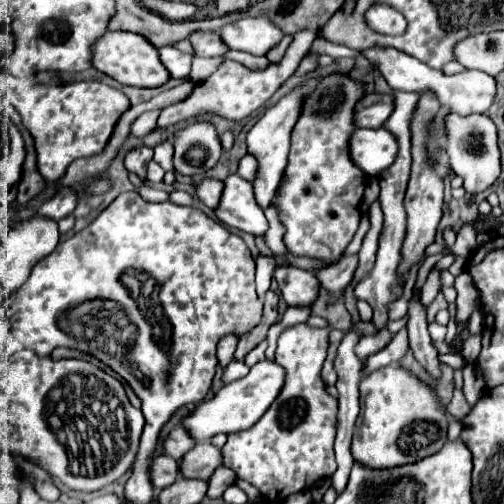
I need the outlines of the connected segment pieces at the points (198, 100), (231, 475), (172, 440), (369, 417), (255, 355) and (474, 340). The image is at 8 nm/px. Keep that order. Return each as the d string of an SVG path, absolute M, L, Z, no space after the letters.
M311 30L295 32L293 42L289 44L283 60L279 64L269 64L265 70L251 70L251 68L247 68L247 66L243 66L239 62L225 60L215 74L211 74L205 82L195 86L193 94L187 100L165 108L163 110L163 122L159 120L159 126L167 128L167 126L173 126L173 124L179 124L183 120L195 118L199 114L209 114L209 112L219 114L225 120L235 120L235 122L247 118L251 112L261 108L273 96L273 92L297 70L299 62L309 52L315 38L317 38L317 32L311 32Z
M219 466L219 468L215 470L215 474L209 478L209 492L207 492L207 496L209 496L209 498L221 498L223 492L225 492L229 486L235 484L235 480L237 480L237 476L235 476L235 472L231 472L231 468Z
M177 426L165 440L165 454L173 456L175 460L181 460L181 456L185 456L187 450L191 450L193 446L195 446L195 438L183 426Z
M401 366L375 370L361 382L361 390L371 390L365 398L361 430L353 434L353 458L369 468L389 468L435 454L447 440L447 414L439 396L421 378Z
M263 340L263 342L261 342L257 348L253 348L253 350L251 350L251 352L245 356L245 364L247 364L247 366L257 364L257 362L261 360L261 356L265 354L265 350L267 350L267 342Z
M473 334L464 343L463 356L465 356L469 362L475 362L477 352L481 351L481 338L481 334Z

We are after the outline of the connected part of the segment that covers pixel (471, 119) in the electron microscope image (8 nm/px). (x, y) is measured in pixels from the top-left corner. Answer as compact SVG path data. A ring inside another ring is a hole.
M449 112L445 116L445 136L447 136L447 158L457 176L463 178L463 188L467 196L479 194L487 190L497 176L501 174L501 152L497 144L497 126L491 122L487 114L471 114L471 116L459 116L455 112Z

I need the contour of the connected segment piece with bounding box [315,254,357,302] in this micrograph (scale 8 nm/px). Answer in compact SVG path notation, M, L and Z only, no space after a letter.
M353 254L353 256L343 256L339 262L335 262L331 266L323 266L323 268L315 270L321 286L329 292L331 302L335 302L343 296L343 290L351 282L355 268L357 268L357 256Z

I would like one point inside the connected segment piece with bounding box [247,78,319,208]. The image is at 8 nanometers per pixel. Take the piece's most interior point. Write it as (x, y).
(268, 140)

